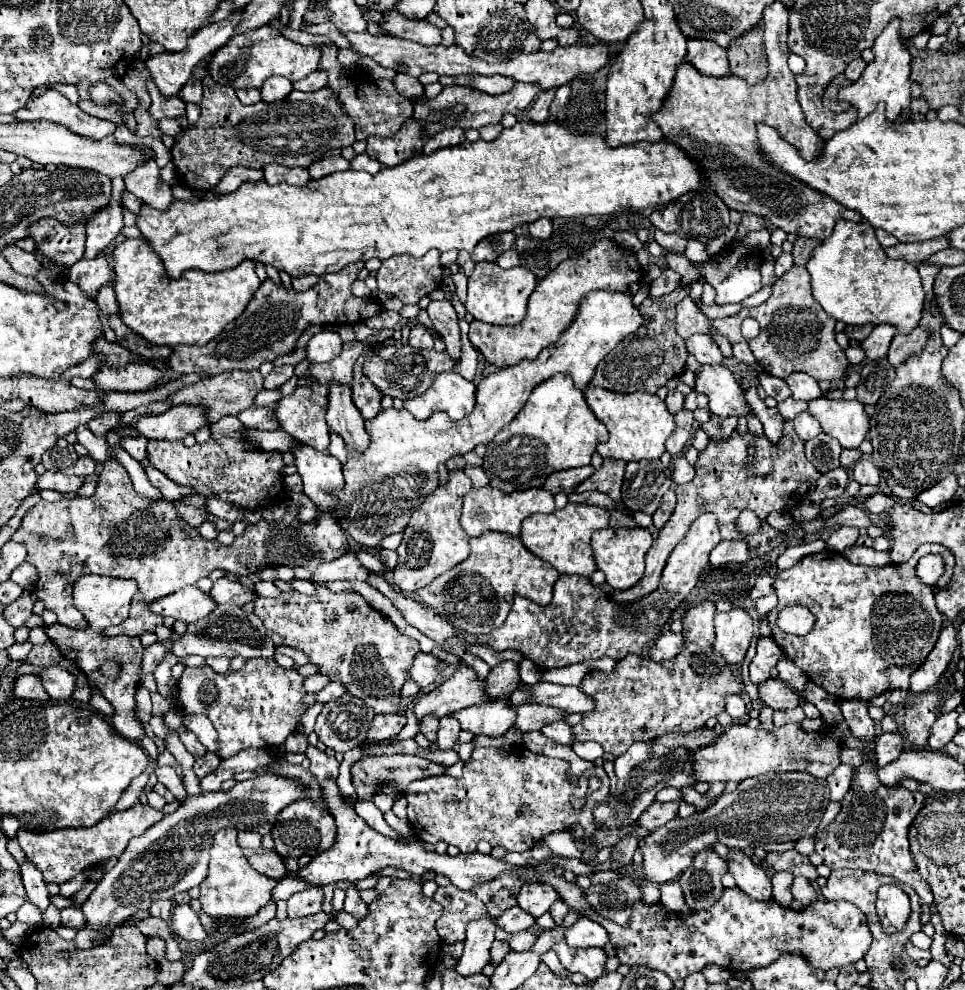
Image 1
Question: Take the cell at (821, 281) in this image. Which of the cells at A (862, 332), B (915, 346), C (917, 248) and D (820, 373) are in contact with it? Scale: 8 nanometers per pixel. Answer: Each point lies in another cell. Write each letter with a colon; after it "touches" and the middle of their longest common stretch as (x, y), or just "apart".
A: touches (860, 325)
B: touches (908, 333)
C: touches (898, 258)
D: touches (815, 299)

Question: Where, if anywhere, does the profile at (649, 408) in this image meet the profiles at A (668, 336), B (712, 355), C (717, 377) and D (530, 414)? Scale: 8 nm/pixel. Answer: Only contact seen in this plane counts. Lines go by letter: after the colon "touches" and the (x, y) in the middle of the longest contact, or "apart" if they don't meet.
A: touches (622, 392)
B: apart
C: apart
D: touches (596, 419)

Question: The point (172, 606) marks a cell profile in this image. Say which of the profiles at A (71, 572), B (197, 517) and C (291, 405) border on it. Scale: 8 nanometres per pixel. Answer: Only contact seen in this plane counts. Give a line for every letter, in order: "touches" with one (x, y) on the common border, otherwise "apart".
A: touches (167, 595)
B: apart
C: apart

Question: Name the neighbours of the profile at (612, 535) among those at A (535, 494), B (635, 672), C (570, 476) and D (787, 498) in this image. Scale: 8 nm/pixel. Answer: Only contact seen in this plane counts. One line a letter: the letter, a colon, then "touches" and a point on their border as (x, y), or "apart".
A: apart
B: apart
C: apart
D: touches (642, 574)

